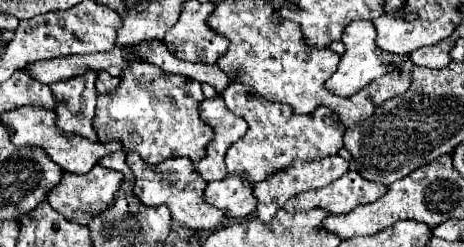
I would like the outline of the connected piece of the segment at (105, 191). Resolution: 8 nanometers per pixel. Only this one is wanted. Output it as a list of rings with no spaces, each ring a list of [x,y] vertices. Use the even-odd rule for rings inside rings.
[[[94,166],[88,174],[64,174],[62,182],[58,184],[58,188],[52,188],[52,192],[48,194],[48,202],[50,206],[60,212],[66,220],[70,222],[78,222],[82,226],[88,226],[88,222],[102,212],[102,208],[108,208],[114,202],[114,192],[120,188],[122,182],[122,174],[116,170],[106,170],[102,166]]]

